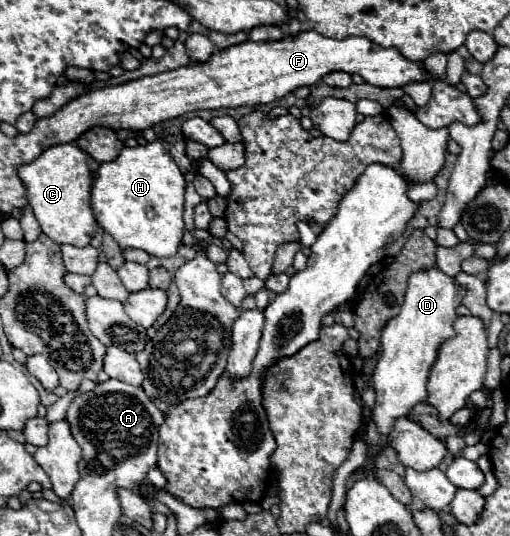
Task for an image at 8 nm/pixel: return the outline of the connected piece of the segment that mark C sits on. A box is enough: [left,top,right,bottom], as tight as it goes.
[19,144,99,246]

